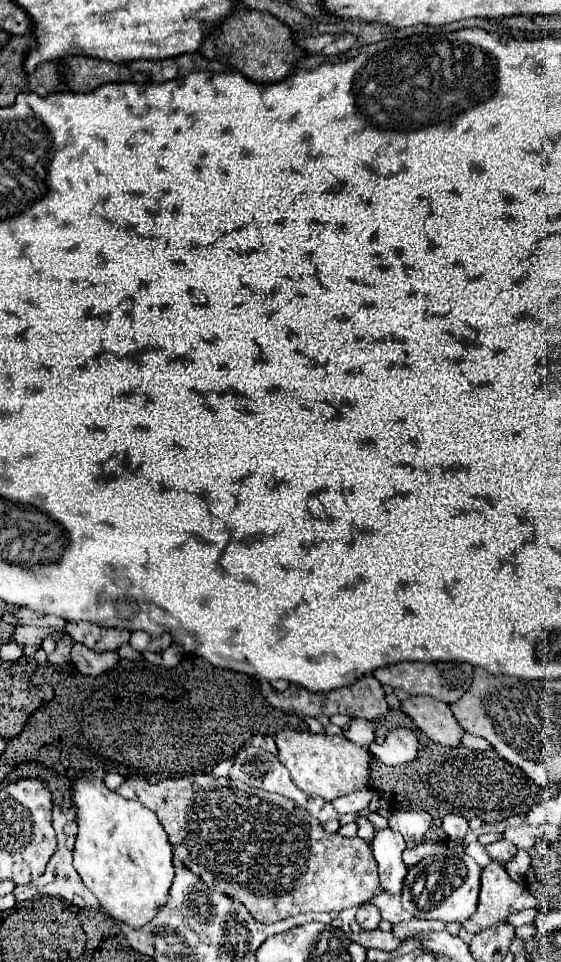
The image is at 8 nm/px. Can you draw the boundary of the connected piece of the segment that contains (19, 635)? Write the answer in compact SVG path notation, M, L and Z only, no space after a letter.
M17 626L15 628L15 642L19 642L21 646L25 646L25 644L39 646L45 636L59 640L57 630L53 630L53 628L35 628L35 626Z

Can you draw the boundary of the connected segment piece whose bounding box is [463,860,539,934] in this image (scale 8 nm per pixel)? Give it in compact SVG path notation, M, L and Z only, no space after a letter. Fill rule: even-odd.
M489 862L483 870L481 870L481 892L479 892L479 904L475 914L463 922L463 928L471 934L477 934L477 930L483 930L485 926L495 926L507 920L509 914L525 910L525 908L539 908L539 900L527 892L527 888L523 884L517 884L509 878L509 874L505 872L503 864L499 862Z

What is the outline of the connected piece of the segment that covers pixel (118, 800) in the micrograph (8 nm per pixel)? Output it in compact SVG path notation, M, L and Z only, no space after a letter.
M91 776L75 784L75 806L77 806L77 822L79 822L79 834L73 850L75 870L83 878L85 886L97 896L99 904L111 918L131 928L143 928L167 904L169 888L175 876L175 868L171 862L173 846L167 840L165 828L147 806L115 794L113 790L105 788L101 780Z

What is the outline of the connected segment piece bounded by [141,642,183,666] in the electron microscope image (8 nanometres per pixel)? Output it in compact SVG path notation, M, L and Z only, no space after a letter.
M173 642L167 650L163 650L159 654L155 654L155 652L143 652L141 656L147 662L153 662L157 666L177 666L177 662L181 662L181 658L183 658L183 648Z

